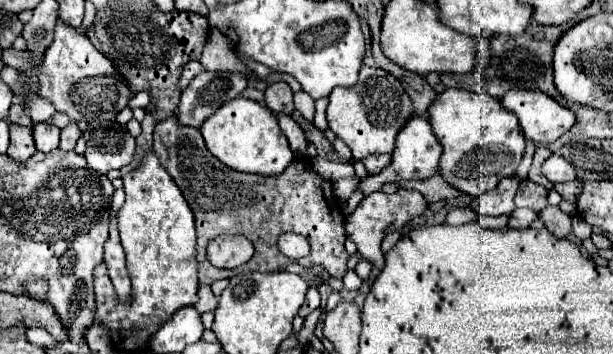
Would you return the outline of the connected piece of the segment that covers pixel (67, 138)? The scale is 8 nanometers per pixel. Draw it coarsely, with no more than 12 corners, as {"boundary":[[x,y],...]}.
{"boundary":[[77,122],[61,130],[59,148],[73,150],[81,136]]}

